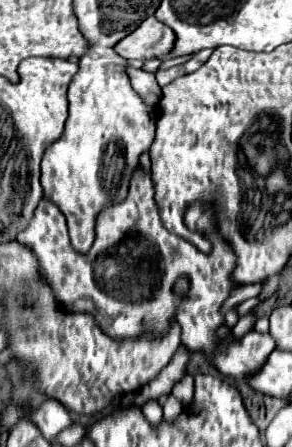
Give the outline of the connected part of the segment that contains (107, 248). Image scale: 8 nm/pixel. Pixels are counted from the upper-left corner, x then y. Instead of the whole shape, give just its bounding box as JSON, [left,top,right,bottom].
[17,167,275,381]

